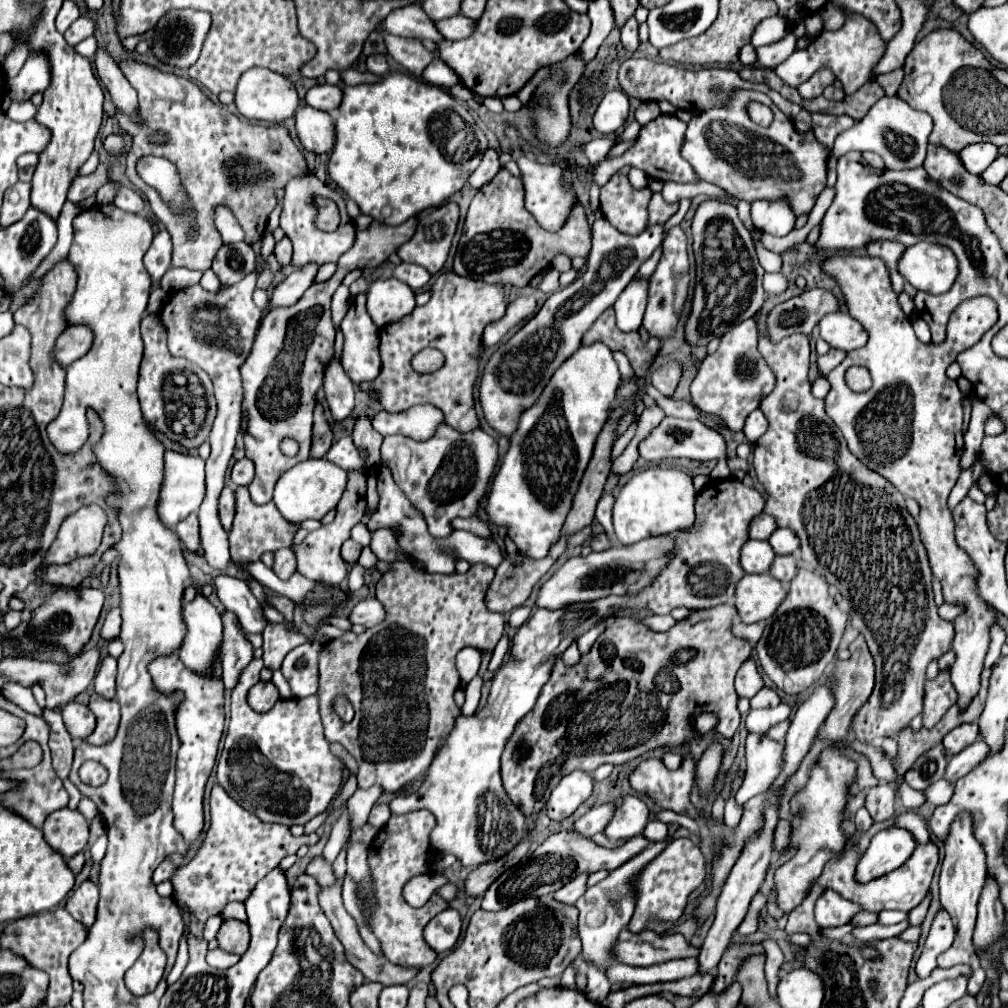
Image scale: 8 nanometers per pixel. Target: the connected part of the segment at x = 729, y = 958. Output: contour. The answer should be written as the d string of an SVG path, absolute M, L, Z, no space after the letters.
M744 946L744 948L728 948L724 952L722 960L716 966L716 978L714 978L708 992L722 994L732 984L732 980L736 978L736 974L738 974L740 966L744 964L744 960L750 958L750 956L760 956L760 954L766 954L762 946L756 946L756 948L748 948L748 946Z

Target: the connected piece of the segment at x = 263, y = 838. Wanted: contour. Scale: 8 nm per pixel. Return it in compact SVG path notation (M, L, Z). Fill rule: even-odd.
M218 784L210 794L210 828L206 838L188 866L176 870L172 878L176 900L196 916L198 922L206 922L210 916L222 914L224 906L232 900L246 902L254 886L280 864L288 854L296 854L302 844L314 844L318 840L316 833L304 834L294 838L290 828L282 824L264 824L240 808Z

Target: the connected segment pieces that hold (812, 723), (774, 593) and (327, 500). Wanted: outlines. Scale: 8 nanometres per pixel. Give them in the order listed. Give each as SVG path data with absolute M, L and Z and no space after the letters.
M824 682L822 686L818 686L812 696L796 710L796 714L792 716L792 724L790 730L786 734L786 754L784 754L784 772L780 774L780 780L776 784L772 784L772 788L778 788L780 784L784 784L784 780L796 772L800 760L806 756L808 748L812 746L816 732L820 728L820 724L826 720L828 712L832 710L832 692L828 682Z
M746 574L736 586L736 608L746 624L770 618L786 598L786 588L770 574Z
M308 458L294 468L286 470L274 488L274 504L288 522L302 522L306 518L320 520L332 508L336 508L348 482L348 472L326 458Z

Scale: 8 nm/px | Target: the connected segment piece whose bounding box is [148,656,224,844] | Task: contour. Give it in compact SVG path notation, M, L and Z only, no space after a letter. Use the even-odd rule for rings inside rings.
M166 656L160 660L154 660L148 666L156 688L160 692L168 694L174 690L184 692L184 704L180 704L176 714L176 728L180 736L180 750L178 750L178 762L176 762L176 790L174 790L174 828L182 834L186 844L192 844L198 840L202 828L204 828L204 788L210 778L210 772L216 762L218 744L222 738L224 728L224 696L222 696L222 682L220 682L220 658L218 668L212 678L202 678L194 672L188 672L184 664L180 664L178 656Z

